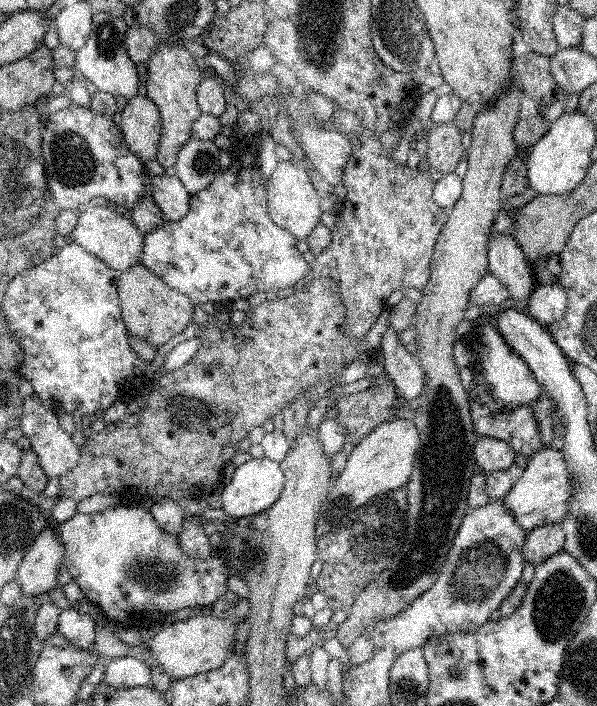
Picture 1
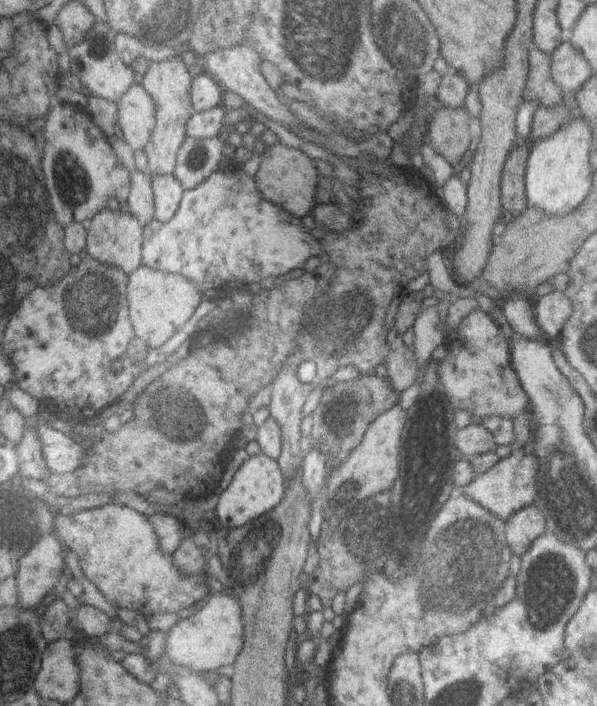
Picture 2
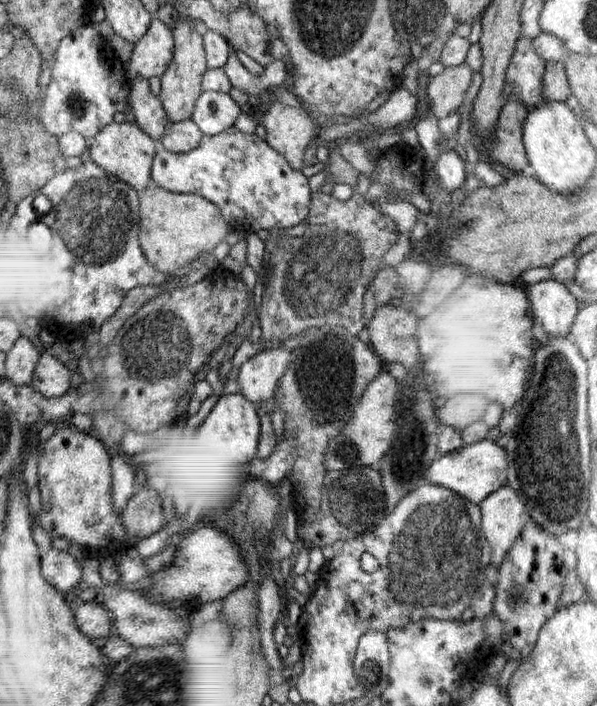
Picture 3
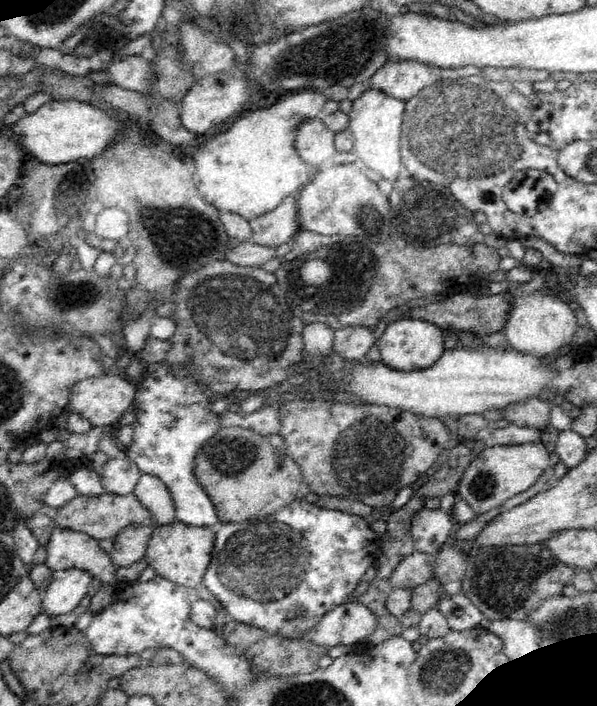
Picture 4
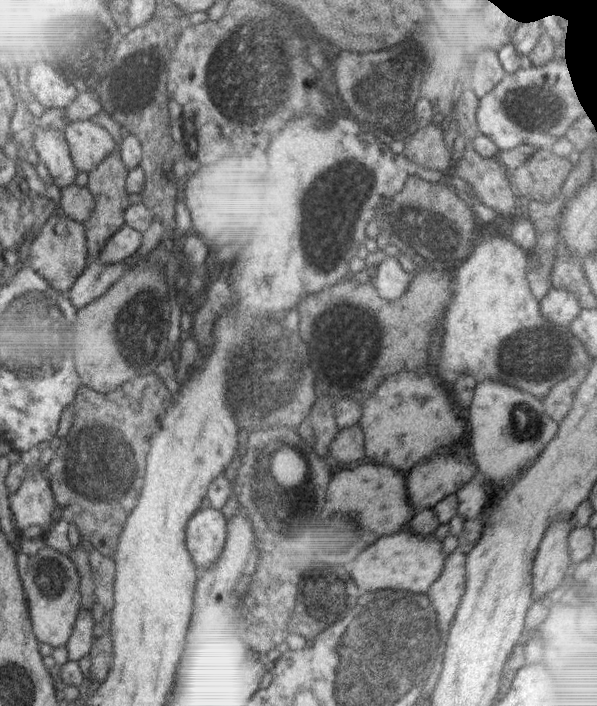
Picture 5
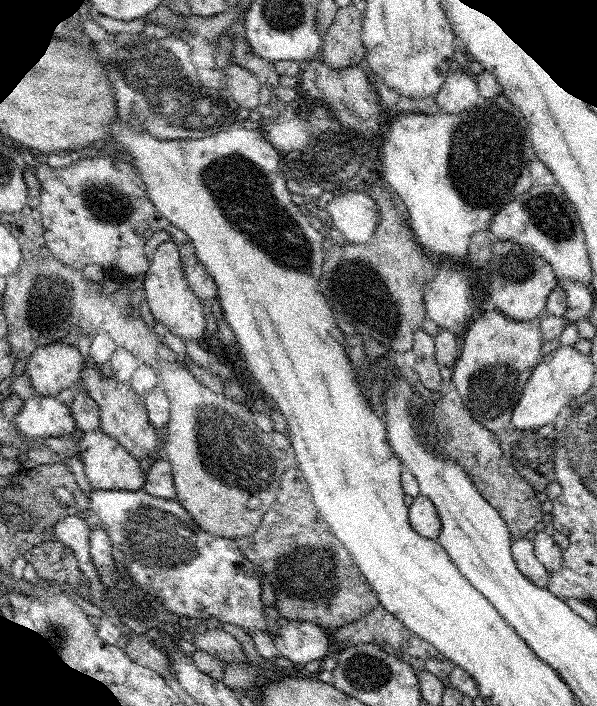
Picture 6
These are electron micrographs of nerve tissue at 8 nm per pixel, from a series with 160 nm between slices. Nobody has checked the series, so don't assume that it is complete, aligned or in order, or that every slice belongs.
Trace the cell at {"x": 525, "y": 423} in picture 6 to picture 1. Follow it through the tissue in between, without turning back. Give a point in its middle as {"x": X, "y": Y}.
{"x": 544, "y": 493}

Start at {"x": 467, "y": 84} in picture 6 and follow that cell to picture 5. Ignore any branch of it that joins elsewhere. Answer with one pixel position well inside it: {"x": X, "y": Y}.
{"x": 561, "y": 307}

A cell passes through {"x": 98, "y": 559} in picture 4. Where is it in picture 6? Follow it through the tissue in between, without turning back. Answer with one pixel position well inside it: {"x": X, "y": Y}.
{"x": 53, "y": 368}

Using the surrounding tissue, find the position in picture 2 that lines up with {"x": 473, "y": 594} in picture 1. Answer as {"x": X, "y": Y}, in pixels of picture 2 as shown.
{"x": 470, "y": 580}

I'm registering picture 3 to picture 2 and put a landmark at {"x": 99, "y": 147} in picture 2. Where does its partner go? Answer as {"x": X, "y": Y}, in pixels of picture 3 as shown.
{"x": 118, "y": 73}

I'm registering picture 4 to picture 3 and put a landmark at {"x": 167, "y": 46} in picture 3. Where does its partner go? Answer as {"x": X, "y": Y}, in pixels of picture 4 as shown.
{"x": 69, "y": 534}

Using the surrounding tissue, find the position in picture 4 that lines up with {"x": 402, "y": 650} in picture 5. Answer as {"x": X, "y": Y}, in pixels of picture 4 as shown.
{"x": 463, "y": 115}

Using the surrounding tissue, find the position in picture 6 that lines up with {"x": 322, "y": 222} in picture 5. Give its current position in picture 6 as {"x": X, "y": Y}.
{"x": 257, "y": 220}

